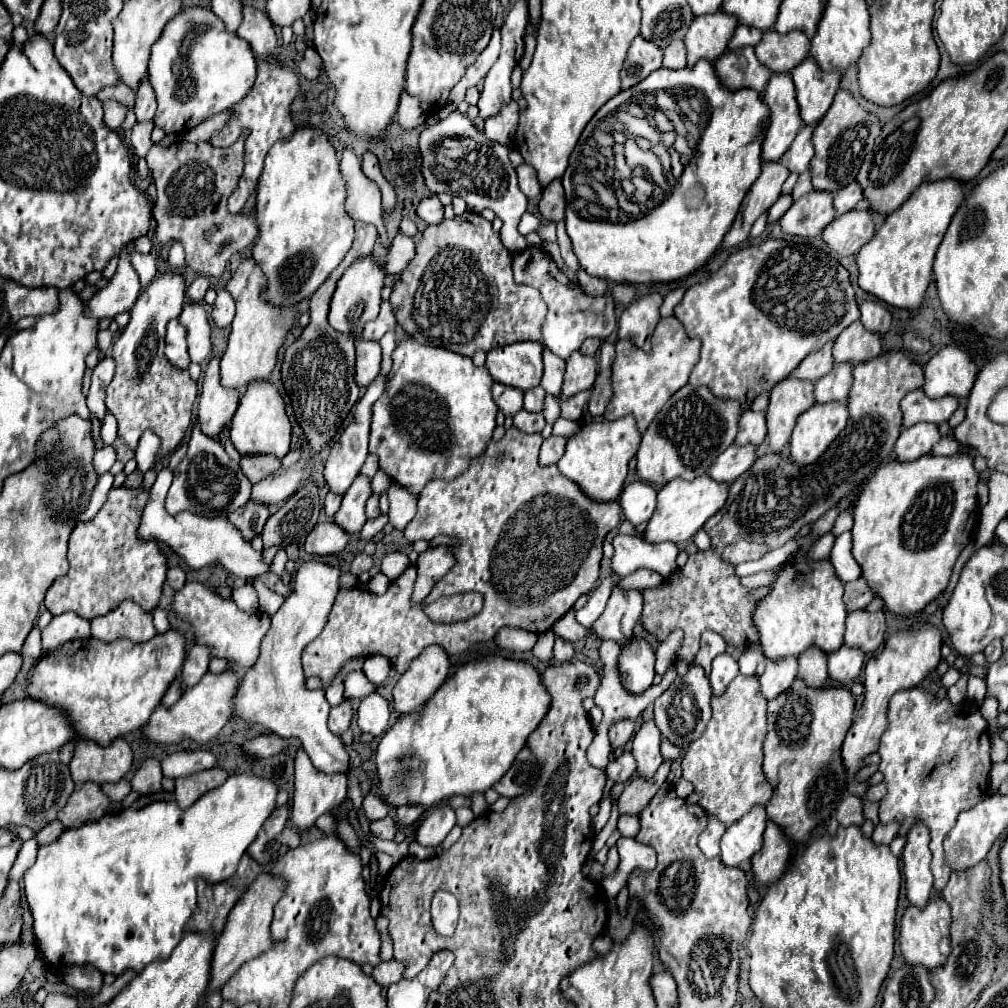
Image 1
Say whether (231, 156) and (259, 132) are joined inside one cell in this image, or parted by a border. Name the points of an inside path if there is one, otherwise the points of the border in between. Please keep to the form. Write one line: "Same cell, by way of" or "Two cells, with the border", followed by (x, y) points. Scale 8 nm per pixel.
Two cells, with the border (215, 146), (230, 146), (238, 140), (238, 137), (245, 130), (249, 130), (245, 144), (245, 155), (243, 156), (243, 172)

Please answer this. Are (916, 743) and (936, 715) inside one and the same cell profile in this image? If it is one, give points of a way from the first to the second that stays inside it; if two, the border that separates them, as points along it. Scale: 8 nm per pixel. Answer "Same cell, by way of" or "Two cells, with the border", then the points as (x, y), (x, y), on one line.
Same cell, by way of (912, 742)

